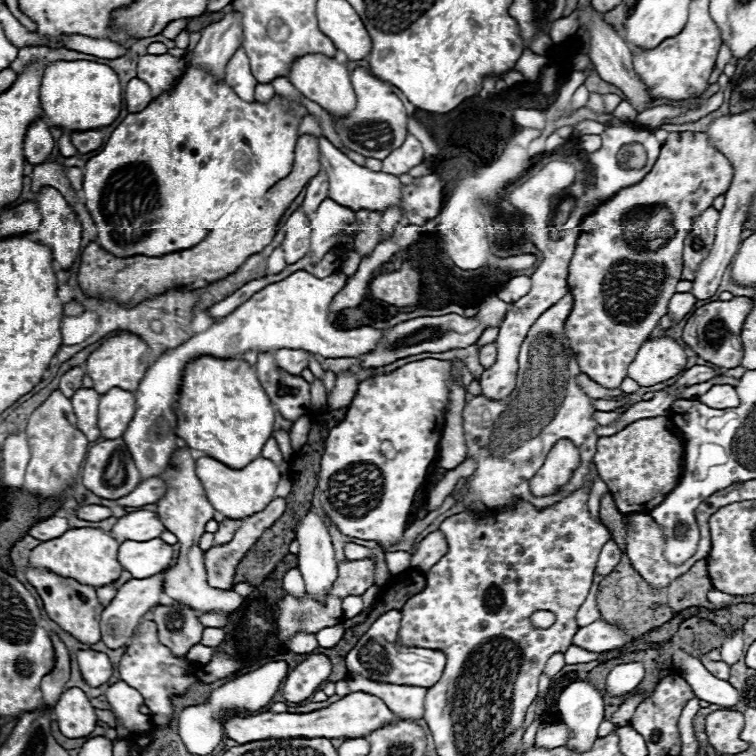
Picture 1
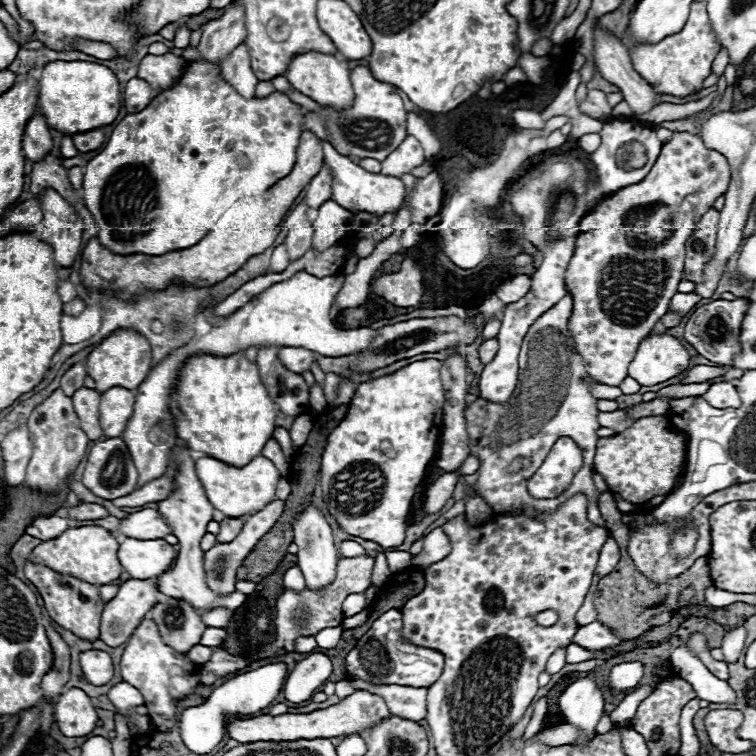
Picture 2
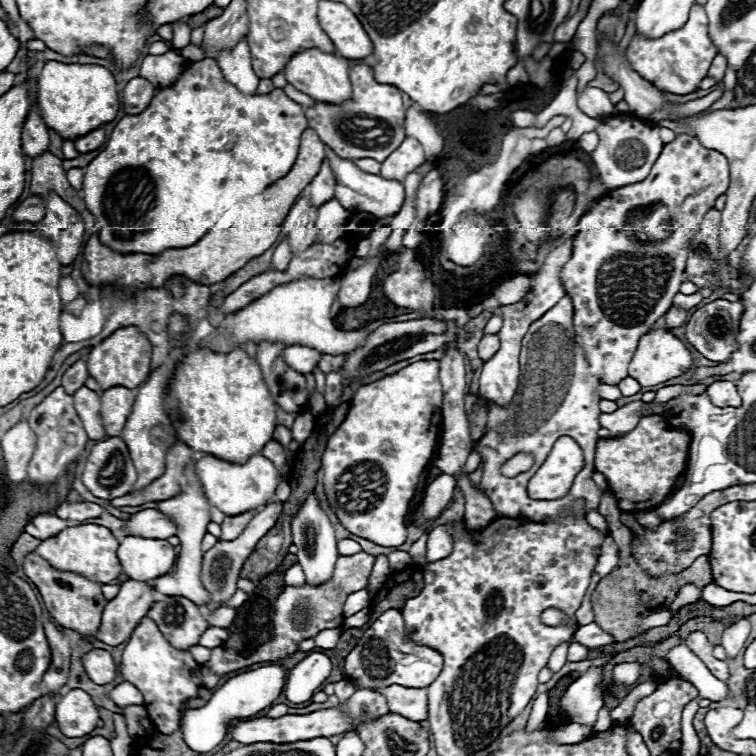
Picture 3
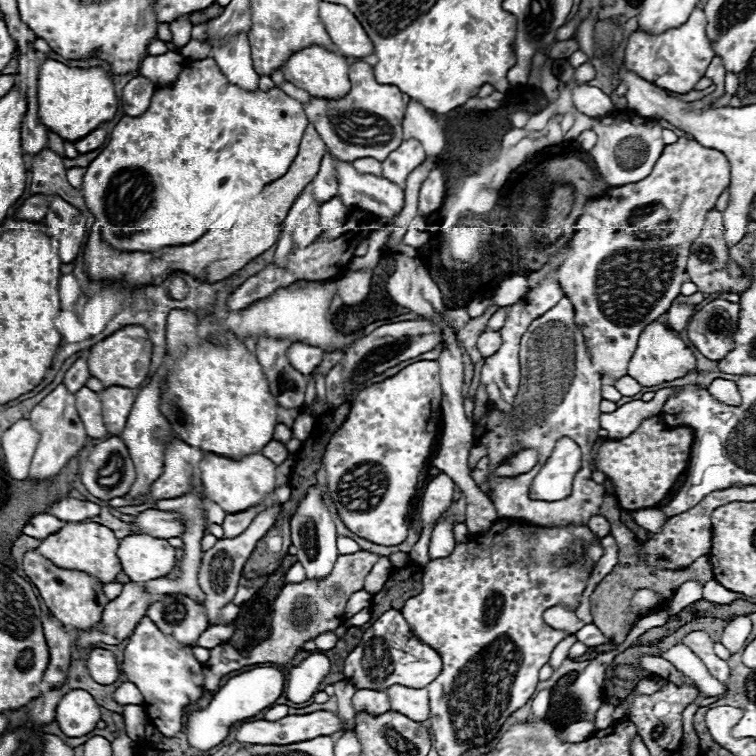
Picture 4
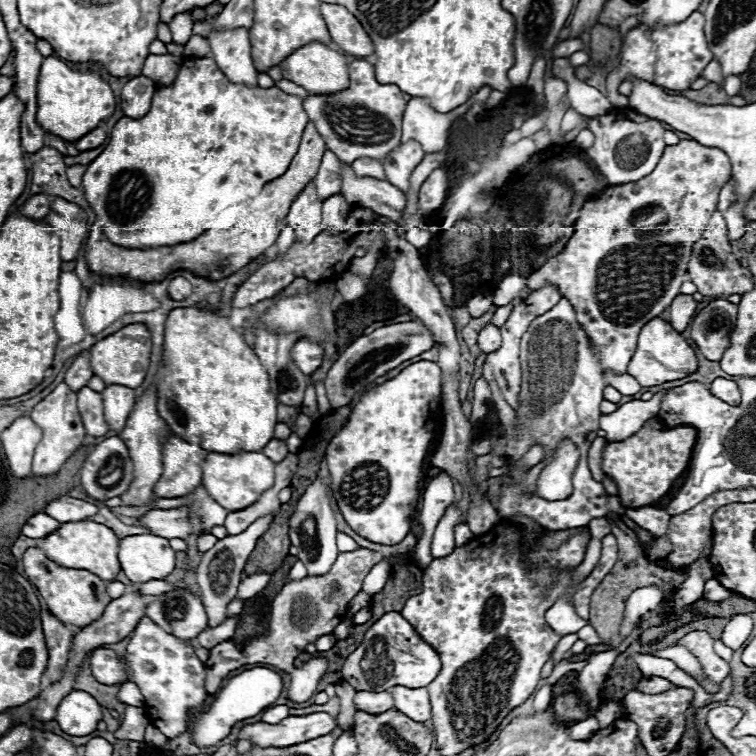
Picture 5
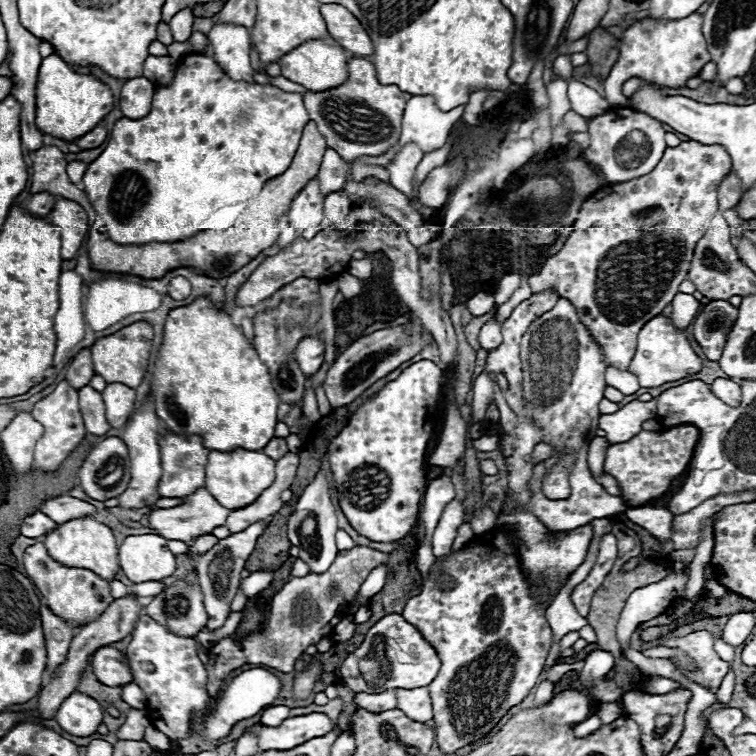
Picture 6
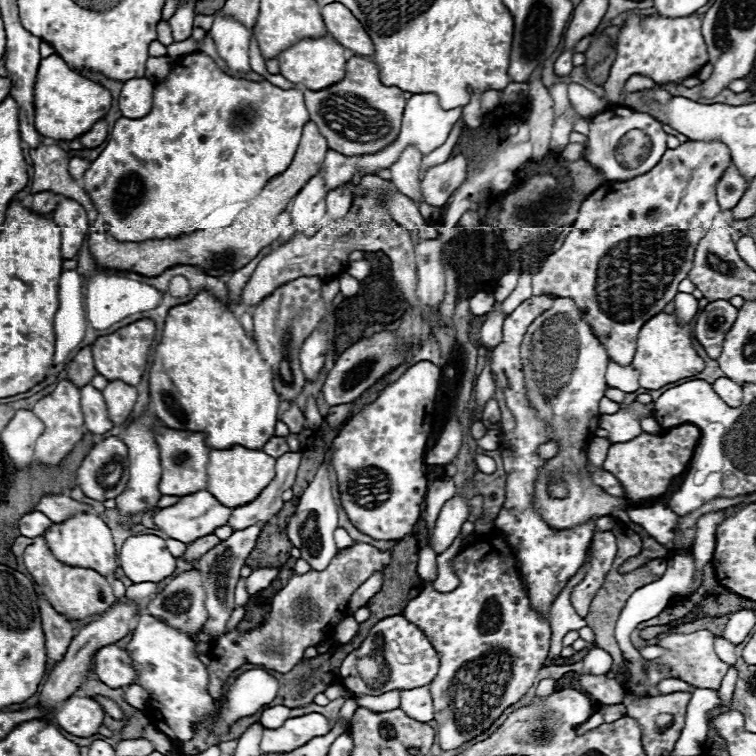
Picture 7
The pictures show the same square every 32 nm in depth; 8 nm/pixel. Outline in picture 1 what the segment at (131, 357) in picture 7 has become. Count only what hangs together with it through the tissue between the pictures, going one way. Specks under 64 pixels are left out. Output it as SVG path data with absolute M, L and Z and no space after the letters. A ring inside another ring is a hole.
M120 332L112 338L108 338L86 360L86 374L94 380L94 390L98 394L108 392L110 388L122 388L122 390L134 392L148 368L150 368L150 364L148 364L148 344L138 334L132 334L132 332Z

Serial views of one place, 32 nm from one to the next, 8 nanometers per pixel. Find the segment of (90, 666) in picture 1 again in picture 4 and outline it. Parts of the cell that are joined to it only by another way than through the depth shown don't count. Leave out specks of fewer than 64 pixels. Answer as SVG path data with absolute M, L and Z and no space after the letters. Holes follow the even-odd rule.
M94 648L88 654L88 670L98 684L114 684L122 676L114 654L104 648Z

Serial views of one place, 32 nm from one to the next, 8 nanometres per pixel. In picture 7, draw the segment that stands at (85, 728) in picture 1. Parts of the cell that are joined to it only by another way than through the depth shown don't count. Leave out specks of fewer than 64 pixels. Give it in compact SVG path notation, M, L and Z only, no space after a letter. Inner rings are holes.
M70 696L62 708L56 710L54 718L66 732L80 738L90 738L98 734L104 720L104 710L92 698Z

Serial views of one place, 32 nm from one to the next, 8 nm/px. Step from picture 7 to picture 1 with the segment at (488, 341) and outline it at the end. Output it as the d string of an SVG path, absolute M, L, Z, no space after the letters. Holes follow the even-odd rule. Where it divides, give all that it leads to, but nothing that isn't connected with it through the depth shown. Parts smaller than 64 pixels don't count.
M490 342L490 344L486 344L486 346L480 348L480 364L484 368L488 368L494 360L496 360L496 344Z

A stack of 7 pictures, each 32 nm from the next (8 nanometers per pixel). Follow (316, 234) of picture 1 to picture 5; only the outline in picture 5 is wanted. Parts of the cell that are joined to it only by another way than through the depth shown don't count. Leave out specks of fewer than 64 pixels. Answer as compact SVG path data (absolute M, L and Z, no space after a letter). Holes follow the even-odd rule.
M332 194L322 206L322 228L330 232L340 232L350 214L350 204L342 194Z

